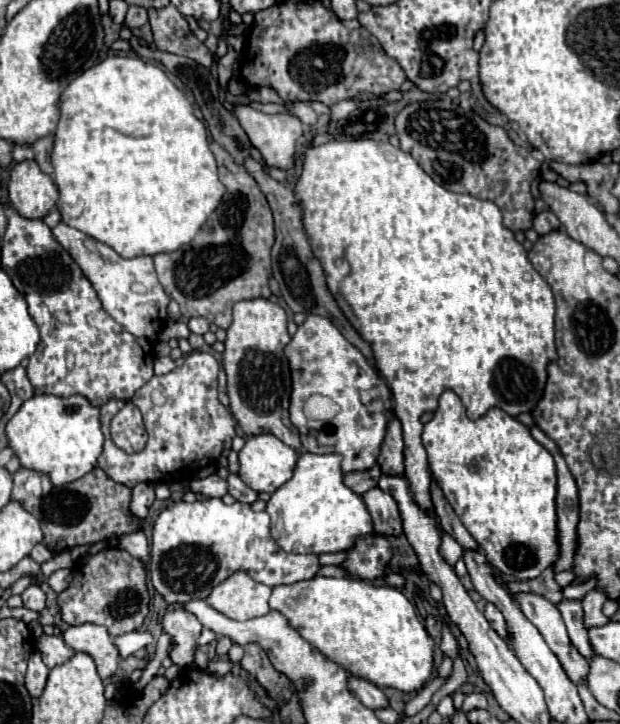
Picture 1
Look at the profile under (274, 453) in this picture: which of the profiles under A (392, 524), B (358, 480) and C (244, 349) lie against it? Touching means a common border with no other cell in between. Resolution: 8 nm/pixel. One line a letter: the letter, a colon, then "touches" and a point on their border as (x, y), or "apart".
A: apart
B: apart
C: touches (275, 437)

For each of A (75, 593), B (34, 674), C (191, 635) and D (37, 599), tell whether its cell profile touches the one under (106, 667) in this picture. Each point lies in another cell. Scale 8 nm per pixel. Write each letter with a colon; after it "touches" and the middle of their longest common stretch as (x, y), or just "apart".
A: touches (94, 623)
B: apart
C: apart
D: apart

